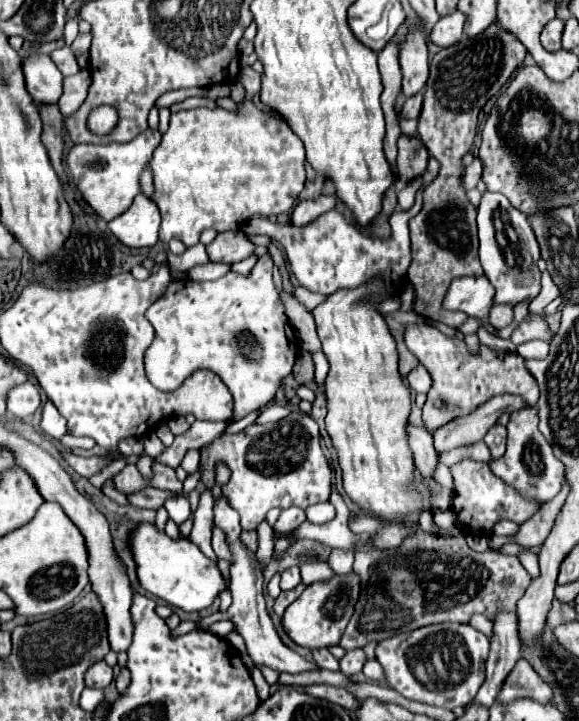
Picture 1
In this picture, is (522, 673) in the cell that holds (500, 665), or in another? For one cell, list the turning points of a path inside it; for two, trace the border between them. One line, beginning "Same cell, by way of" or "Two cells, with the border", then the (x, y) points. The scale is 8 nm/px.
Two cells, with the border (496, 703), (504, 681), (519, 661), (519, 658), (522, 657)

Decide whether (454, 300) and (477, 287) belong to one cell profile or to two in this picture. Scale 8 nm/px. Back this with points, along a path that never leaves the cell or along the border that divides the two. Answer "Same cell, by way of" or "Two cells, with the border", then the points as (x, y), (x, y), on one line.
Same cell, by way of (465, 292)

